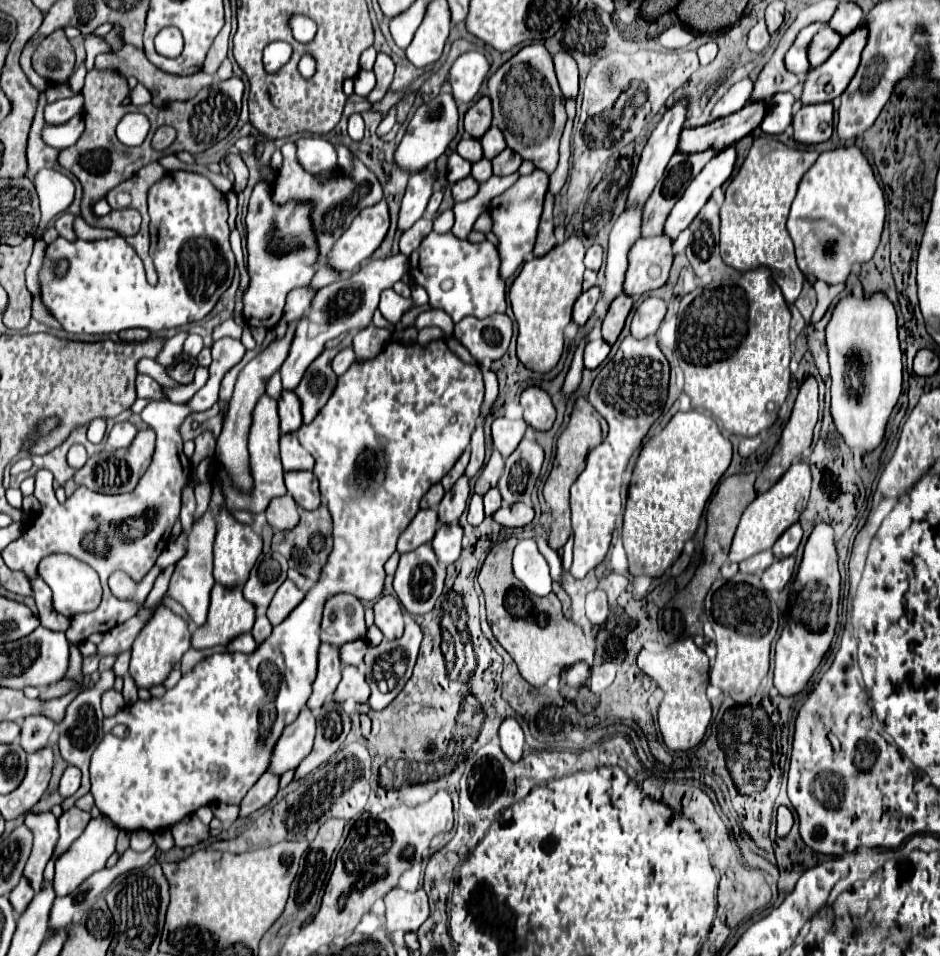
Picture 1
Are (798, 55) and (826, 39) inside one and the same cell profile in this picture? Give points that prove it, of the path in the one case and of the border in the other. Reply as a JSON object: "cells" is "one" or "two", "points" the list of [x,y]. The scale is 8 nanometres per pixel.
{"cells":"two","points":[[812,69],[808,57],[808,47],[810,46],[812,39],[825,27],[825,24]]}

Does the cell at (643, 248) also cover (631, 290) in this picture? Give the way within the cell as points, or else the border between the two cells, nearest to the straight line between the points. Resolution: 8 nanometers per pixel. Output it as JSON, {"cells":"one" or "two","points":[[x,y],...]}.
{"cells":"one","points":[[632,269]]}

